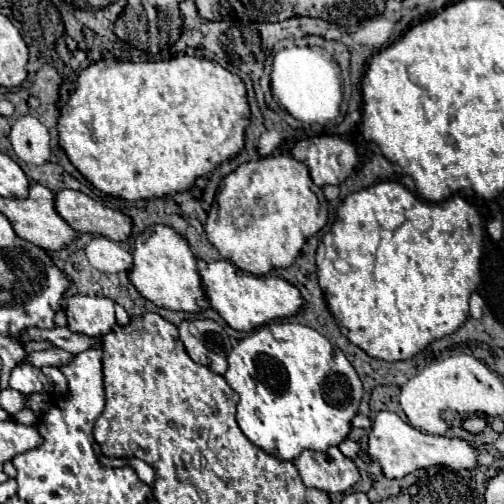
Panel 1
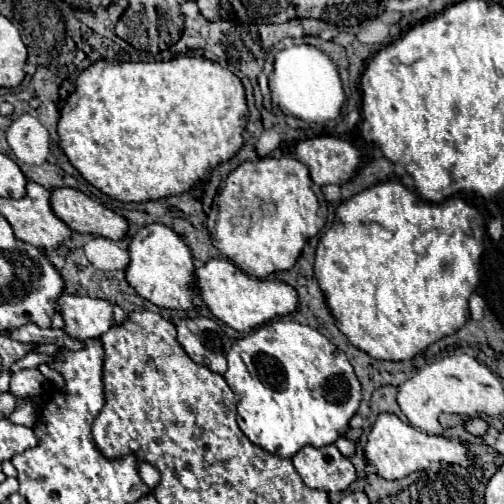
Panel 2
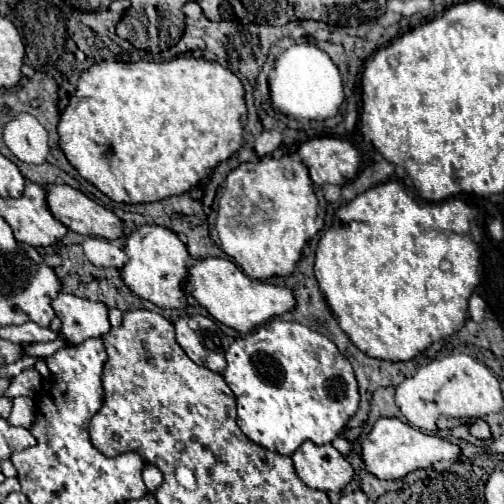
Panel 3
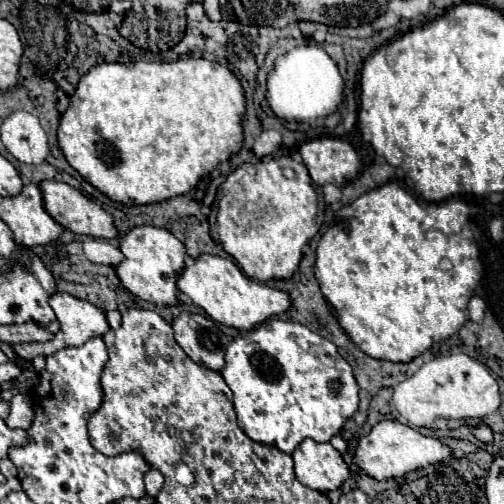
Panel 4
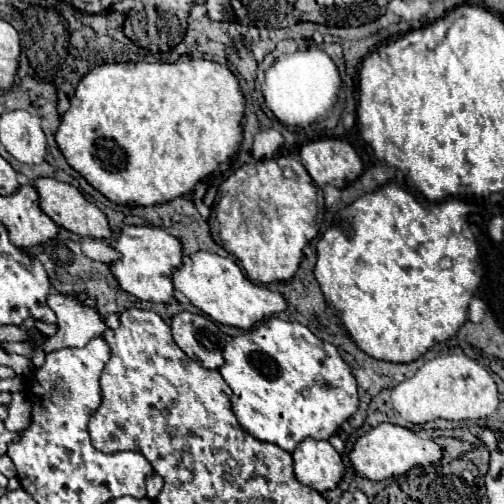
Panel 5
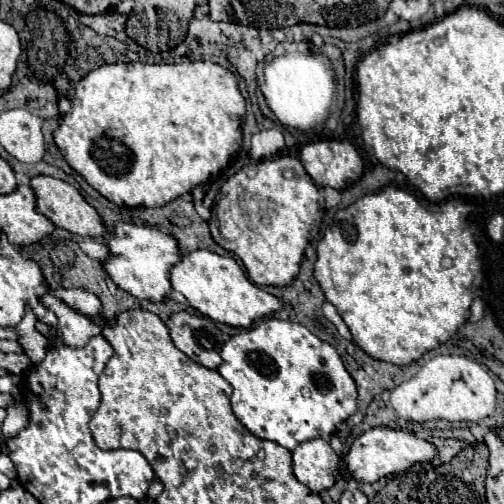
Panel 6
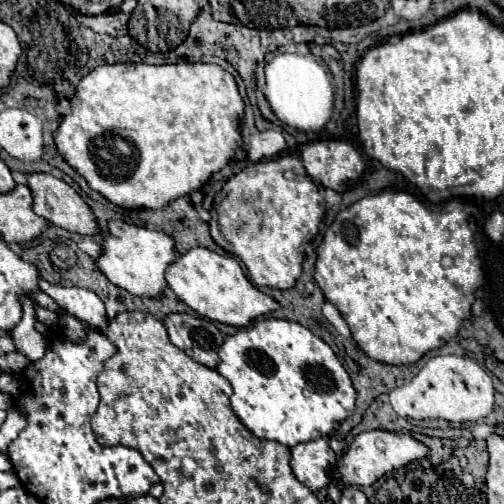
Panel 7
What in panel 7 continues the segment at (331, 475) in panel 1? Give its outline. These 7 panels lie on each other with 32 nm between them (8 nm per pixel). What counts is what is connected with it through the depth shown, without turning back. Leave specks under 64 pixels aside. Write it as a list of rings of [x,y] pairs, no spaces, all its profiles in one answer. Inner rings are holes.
[[[316,438],[292,448],[290,464],[294,476],[312,492],[318,492],[332,484],[332,478],[328,474],[336,464],[336,454],[324,438]]]

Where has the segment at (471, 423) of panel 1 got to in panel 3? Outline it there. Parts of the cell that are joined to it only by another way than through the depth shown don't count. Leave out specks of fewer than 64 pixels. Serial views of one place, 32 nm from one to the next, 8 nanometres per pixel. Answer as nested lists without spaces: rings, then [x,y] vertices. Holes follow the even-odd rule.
[[[474,420],[474,422],[468,426],[468,430],[470,430],[472,436],[476,436],[476,438],[480,438],[480,440],[490,438],[490,428],[488,428],[488,424],[486,424],[484,420]]]

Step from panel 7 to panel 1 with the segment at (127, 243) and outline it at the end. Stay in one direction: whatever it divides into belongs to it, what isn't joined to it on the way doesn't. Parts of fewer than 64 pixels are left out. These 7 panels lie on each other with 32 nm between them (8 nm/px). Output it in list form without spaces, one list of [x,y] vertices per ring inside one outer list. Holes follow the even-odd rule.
[[[150,226],[136,238],[134,246],[134,268],[130,270],[130,282],[138,292],[160,308],[178,312],[200,312],[198,300],[206,300],[206,288],[196,266],[188,242],[170,226]]]

